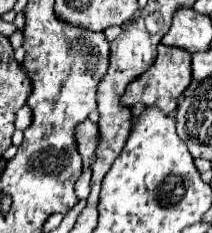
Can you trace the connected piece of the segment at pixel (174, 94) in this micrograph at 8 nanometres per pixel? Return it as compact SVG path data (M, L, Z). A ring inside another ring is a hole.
M160 44L158 46L158 56L156 56L156 62L144 72L140 74L136 80L132 80L124 94L122 94L122 102L126 106L130 104L136 104L136 102L142 102L146 106L150 104L156 104L166 112L166 114L172 114L176 108L178 108L178 98L184 94L184 90L188 88L192 80L192 68L190 68L190 54L186 50L180 50L180 48L170 48L170 46L164 46Z

